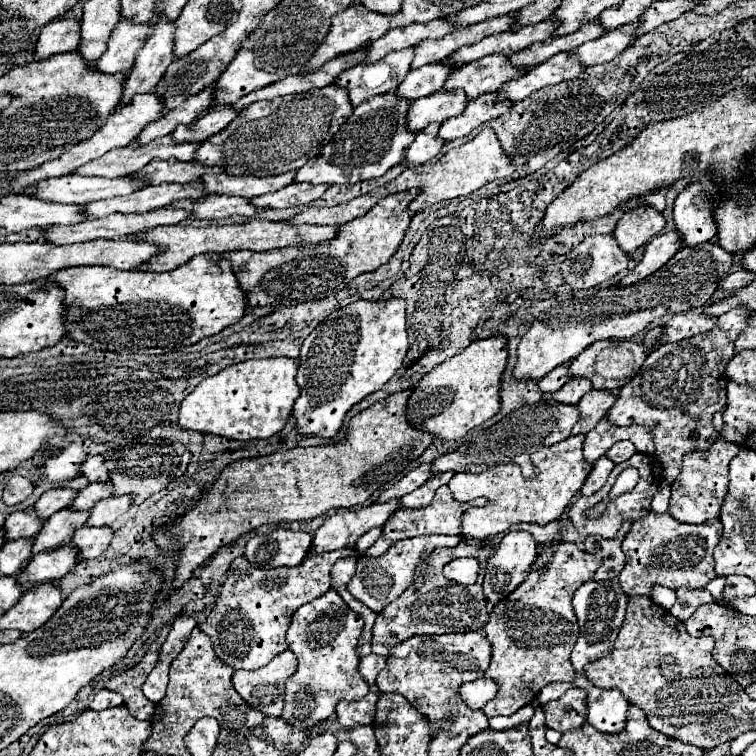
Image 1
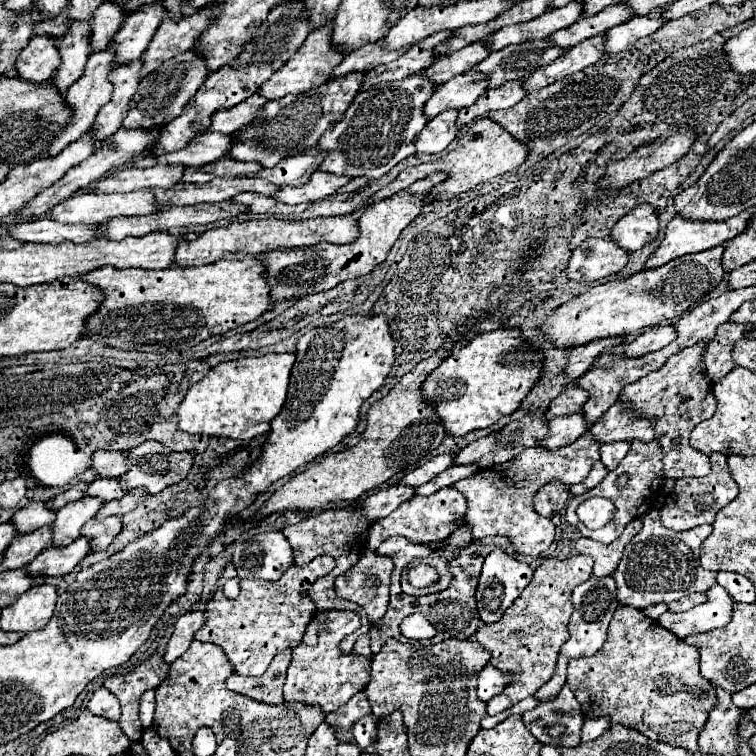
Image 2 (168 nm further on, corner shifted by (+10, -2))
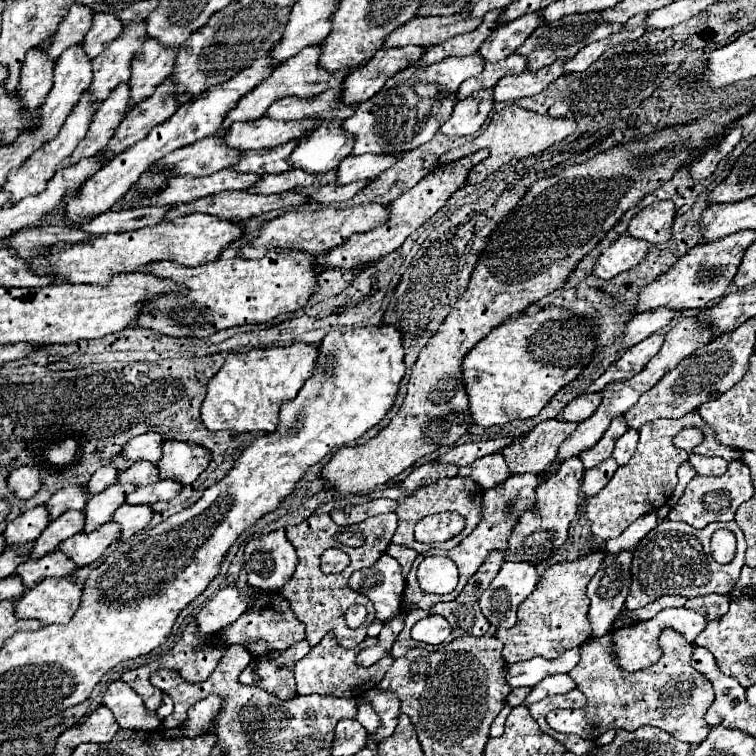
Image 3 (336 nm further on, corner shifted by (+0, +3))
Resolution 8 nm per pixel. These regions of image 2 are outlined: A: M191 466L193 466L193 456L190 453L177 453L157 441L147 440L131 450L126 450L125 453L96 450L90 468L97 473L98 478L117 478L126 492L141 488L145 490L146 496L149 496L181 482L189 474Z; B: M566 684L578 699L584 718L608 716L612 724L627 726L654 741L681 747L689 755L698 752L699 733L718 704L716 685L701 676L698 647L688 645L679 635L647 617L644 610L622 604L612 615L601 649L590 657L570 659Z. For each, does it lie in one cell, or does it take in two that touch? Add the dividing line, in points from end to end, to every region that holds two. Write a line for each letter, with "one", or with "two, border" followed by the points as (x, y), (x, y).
A: two, border (125, 453), (123, 456), (126, 459), (127, 470), (117, 478)
B: one

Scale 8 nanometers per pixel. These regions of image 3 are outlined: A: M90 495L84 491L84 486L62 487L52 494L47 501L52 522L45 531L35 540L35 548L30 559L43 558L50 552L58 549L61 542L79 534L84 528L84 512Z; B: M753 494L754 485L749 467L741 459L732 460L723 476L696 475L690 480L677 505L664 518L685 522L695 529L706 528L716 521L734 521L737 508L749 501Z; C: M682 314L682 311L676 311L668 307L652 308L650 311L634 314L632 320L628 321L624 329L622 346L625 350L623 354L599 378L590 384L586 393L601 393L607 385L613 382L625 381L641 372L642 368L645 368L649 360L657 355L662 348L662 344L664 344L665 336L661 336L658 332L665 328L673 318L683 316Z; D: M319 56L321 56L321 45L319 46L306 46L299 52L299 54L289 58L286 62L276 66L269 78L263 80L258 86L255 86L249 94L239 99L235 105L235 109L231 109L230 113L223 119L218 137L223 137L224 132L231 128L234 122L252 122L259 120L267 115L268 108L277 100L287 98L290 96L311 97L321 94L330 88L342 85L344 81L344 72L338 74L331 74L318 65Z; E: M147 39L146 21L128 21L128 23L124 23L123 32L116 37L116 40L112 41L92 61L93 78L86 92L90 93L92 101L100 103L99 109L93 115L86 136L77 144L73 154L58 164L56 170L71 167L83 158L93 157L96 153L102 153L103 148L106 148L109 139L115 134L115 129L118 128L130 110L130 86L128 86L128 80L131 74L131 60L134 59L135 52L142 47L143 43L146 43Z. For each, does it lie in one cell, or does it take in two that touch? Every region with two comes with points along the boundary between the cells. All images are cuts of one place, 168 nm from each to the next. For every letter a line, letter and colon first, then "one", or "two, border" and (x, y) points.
A: two, border (82, 511), (70, 509), (52, 520)
B: one
C: two, border (657, 333), (651, 333), (625, 350)
D: one
E: two, border (127, 83), (121, 82), (106, 98), (99, 102)

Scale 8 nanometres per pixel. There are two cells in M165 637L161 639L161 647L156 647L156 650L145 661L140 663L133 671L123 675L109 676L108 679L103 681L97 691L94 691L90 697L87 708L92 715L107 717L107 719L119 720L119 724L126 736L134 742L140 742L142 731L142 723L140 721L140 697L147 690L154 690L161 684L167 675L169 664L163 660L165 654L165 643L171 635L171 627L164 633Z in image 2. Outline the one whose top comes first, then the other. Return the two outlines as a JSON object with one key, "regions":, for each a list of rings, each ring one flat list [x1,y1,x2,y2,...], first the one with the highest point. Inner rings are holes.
{"regions":[[[171,627,167,629,167,633,164,633,165,637,161,639,161,647,156,647,156,650,147,658,145,661,140,663,133,671,125,673,123,675,118,674,117,676,109,676,108,679,103,681,103,687,107,688,115,697,117,697,121,706,121,715,119,719,119,724,126,736,134,742,140,742,142,731,142,723,140,721,139,709,140,709,140,697,147,690,154,690,161,684,167,675,169,664,165,663,163,660,165,654,165,643,171,635]],[[103,686,94,691,86,710,92,715,103,716,112,720,119,720,121,715,121,706,117,697]]]}

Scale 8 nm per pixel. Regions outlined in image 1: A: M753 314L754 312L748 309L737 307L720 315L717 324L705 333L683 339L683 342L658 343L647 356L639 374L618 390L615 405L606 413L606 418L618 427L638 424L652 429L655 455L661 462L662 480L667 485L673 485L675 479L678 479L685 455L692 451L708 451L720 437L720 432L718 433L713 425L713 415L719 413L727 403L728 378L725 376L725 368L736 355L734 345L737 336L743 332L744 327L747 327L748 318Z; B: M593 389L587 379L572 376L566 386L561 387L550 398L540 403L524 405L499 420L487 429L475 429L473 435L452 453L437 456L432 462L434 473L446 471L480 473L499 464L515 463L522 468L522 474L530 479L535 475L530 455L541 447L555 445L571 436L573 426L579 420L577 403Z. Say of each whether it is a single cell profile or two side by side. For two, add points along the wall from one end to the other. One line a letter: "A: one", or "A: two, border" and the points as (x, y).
A: one
B: two, border (549, 398), (553, 401), (576, 405)

